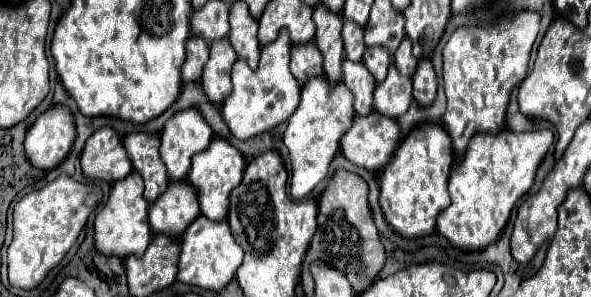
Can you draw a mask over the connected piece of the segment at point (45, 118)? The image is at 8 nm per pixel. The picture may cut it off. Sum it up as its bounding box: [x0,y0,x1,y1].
[26,106,76,170]

